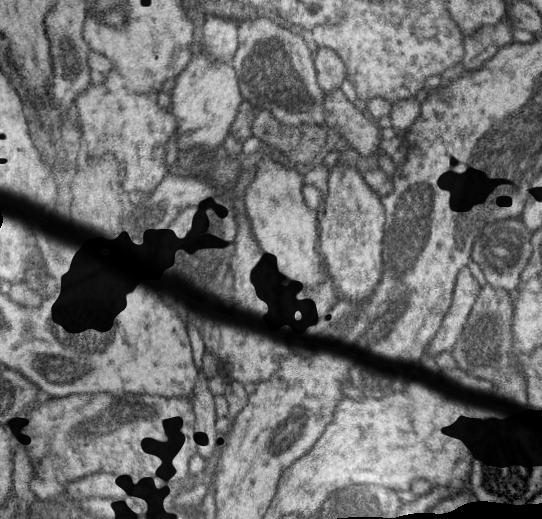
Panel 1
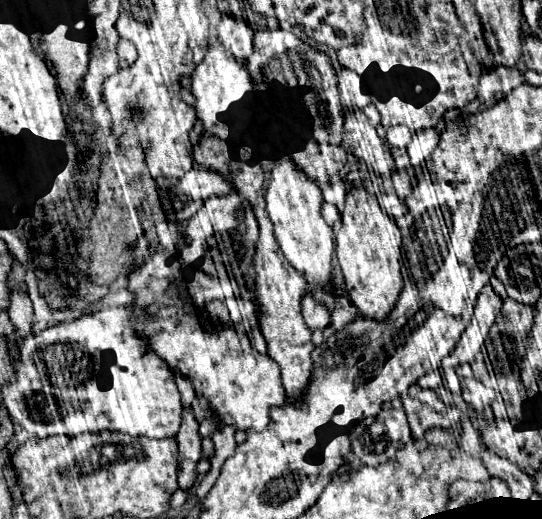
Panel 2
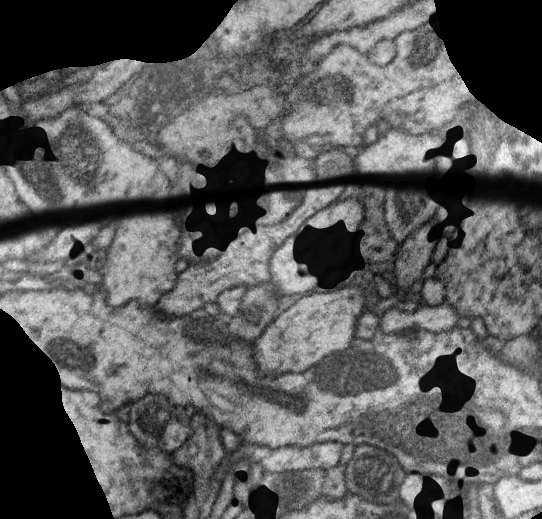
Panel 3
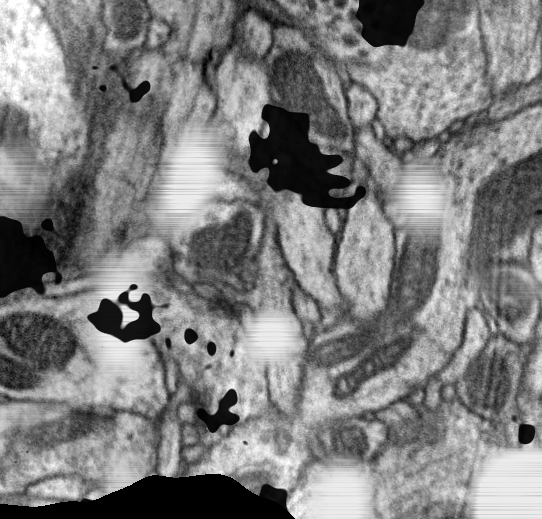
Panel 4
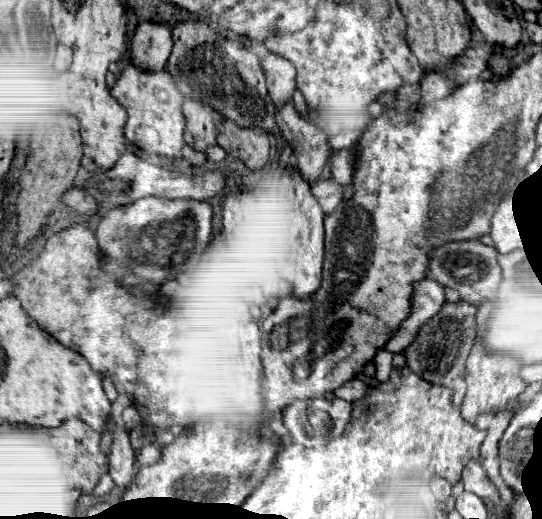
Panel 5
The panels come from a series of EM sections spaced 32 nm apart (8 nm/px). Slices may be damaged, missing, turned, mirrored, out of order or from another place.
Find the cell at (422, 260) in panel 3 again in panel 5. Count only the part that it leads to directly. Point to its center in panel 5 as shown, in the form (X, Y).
(312, 148)

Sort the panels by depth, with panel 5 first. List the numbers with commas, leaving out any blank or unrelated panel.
5, 4, 1, 2, 3

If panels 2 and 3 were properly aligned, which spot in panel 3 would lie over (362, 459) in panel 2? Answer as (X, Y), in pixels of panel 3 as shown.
(130, 412)

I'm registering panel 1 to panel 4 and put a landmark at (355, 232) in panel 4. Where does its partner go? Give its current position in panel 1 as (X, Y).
(337, 204)

